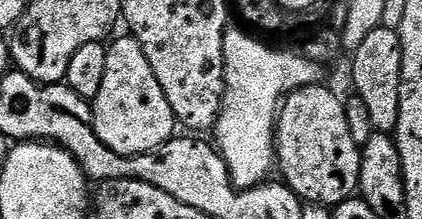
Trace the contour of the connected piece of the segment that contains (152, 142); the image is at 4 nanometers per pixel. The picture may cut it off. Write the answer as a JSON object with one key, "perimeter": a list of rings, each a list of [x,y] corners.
{"perimeter":[[[124,33],[121,39],[115,39],[107,44],[106,73],[102,77],[102,85],[95,99],[91,100],[94,133],[98,135],[99,141],[109,146],[114,153],[123,156],[150,154],[177,134],[176,114],[174,109],[170,109],[170,101],[166,99],[162,85],[158,85],[158,77],[154,75],[154,69],[150,67],[141,43],[128,33]]]}

